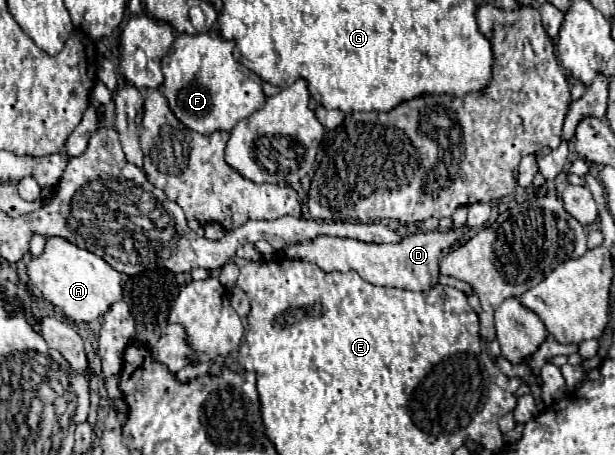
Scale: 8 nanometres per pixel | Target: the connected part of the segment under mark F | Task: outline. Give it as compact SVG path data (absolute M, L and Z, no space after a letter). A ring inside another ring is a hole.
M207 31L207 33L197 33L197 35L187 35L179 33L179 39L173 41L171 51L163 57L163 95L169 101L171 111L175 117L185 123L189 129L201 133L201 135L211 135L213 131L231 131L241 119L249 117L257 109L263 107L265 103L265 93L263 93L263 81L245 65L233 59L233 41L227 41L219 35L219 31Z

